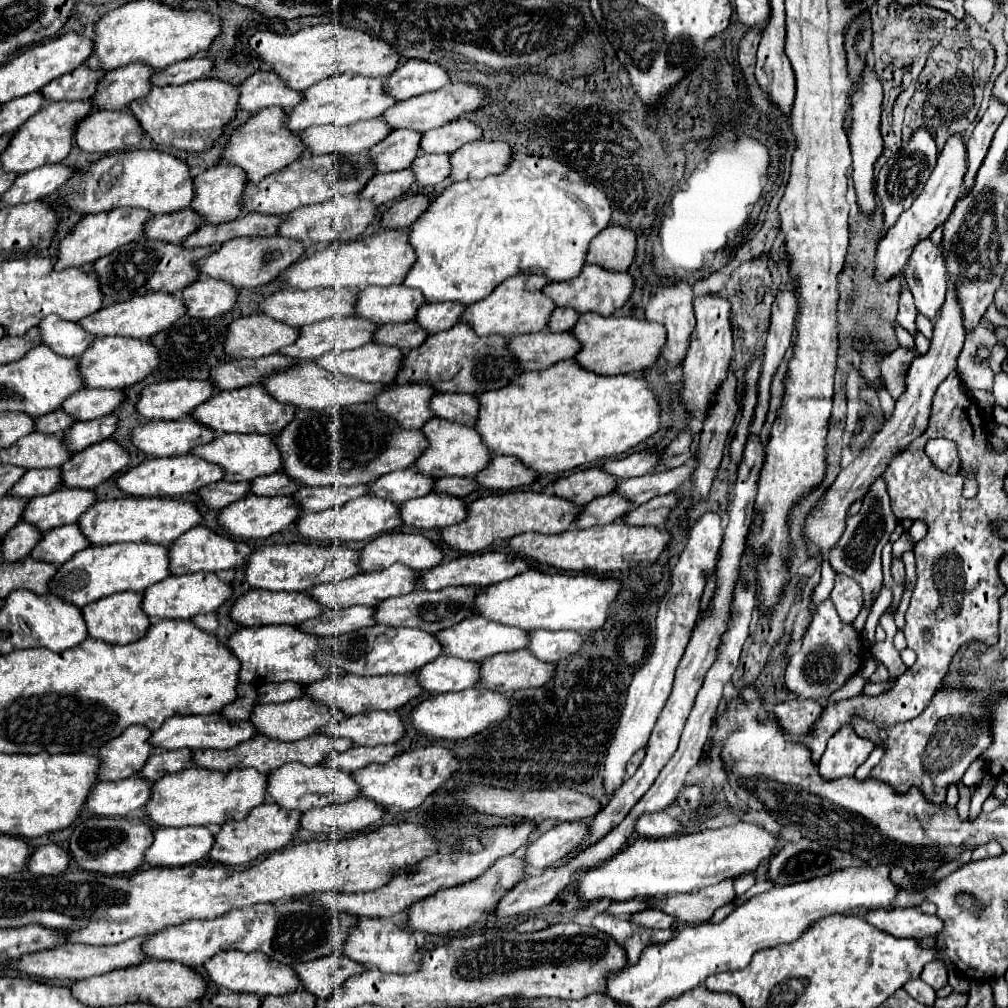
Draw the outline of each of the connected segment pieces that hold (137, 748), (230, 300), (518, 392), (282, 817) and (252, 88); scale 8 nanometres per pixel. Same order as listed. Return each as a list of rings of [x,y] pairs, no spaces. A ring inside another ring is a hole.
[[[129,726],[123,734],[119,734],[109,744],[105,744],[99,750],[99,758],[101,758],[99,778],[111,780],[111,778],[105,778],[105,774],[109,770],[117,770],[115,780],[137,774],[137,768],[141,768],[141,764],[145,764],[145,760],[153,752],[153,748],[149,748],[149,744],[145,744],[149,734],[151,732],[147,728]]]
[[[199,278],[181,290],[185,316],[189,318],[215,318],[231,310],[237,300],[237,290],[221,280]]]
[[[563,360],[539,372],[521,372],[519,376],[513,376],[507,386],[477,394],[475,398],[479,402],[475,430],[483,444],[493,454],[519,458],[523,466],[539,474],[567,472],[621,454],[649,438],[659,428],[657,400],[643,378],[631,374],[601,376],[583,370],[575,364],[575,360]]]
[[[267,802],[267,804],[255,806],[247,814],[247,818],[221,824],[219,834],[215,834],[215,844],[209,852],[209,858],[213,862],[221,862],[221,864],[229,864],[229,866],[249,864],[253,860],[257,860],[261,854],[267,854],[267,852],[273,852],[273,850],[287,846],[293,838],[293,832],[297,830],[299,818],[301,818],[301,812],[287,810],[287,808],[281,808],[277,804]]]
[[[259,70],[247,80],[239,84],[239,108],[247,110],[251,114],[269,108],[269,106],[279,106],[283,110],[291,110],[299,104],[301,92],[285,88],[273,72]]]

